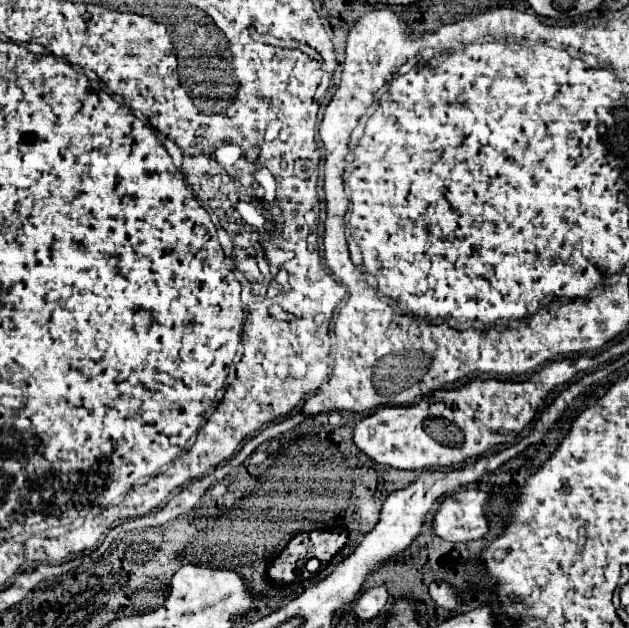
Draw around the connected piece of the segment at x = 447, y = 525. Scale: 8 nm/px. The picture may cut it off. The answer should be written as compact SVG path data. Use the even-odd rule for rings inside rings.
M460 490L448 496L434 514L434 534L448 542L478 540L488 532L488 494L480 490Z

